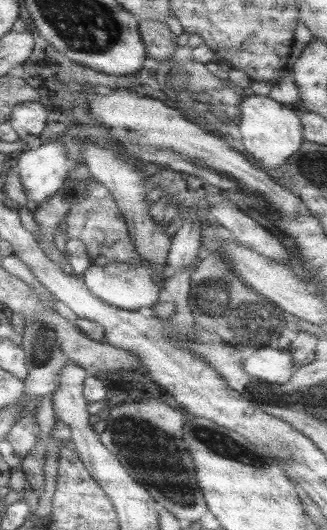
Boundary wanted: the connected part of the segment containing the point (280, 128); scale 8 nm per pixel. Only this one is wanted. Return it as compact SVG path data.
M256 93L241 99L240 103L240 134L244 152L252 156L265 170L282 166L292 154L300 150L303 138L302 122L299 112L287 108L285 104L276 102L273 98Z

